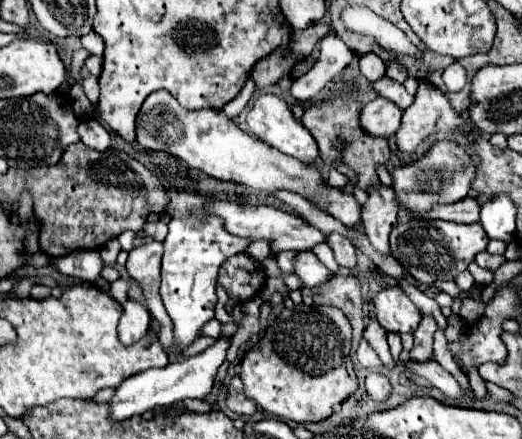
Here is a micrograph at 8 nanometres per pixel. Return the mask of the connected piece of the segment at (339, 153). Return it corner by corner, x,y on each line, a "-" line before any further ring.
335,98
331,102
323,102
319,106
307,108
303,114
303,126
315,138
325,164
331,164
331,162
335,162
335,158
341,158
347,166
351,166
359,174
357,186
363,190
369,184
377,182
375,166
387,164
387,160
391,156
391,148
389,148
389,142
385,138
371,138
361,130
359,106
353,98

